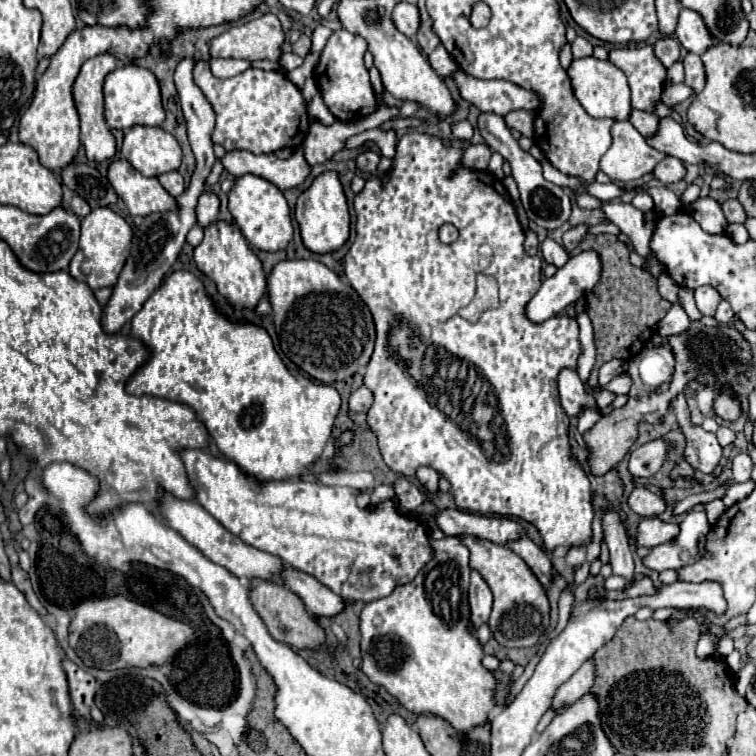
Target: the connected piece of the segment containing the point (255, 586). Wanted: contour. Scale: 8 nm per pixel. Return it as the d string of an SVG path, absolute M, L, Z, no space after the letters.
M254 581L252 583L252 601L254 601L256 613L260 615L266 629L270 631L270 635L276 641L286 643L290 647L296 647L298 651L302 651L302 649L320 649L326 643L326 633L318 625L316 617L312 617L306 611L302 599L296 593L292 593L288 587L278 585L278 583L270 583L270 581Z

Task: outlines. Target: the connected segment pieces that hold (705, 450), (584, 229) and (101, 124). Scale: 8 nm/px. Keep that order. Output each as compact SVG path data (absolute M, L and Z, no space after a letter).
M678 395L676 403L674 403L674 413L676 413L676 417L684 429L684 435L686 435L686 449L684 449L686 461L696 471L712 473L714 467L718 465L720 457L722 457L722 447L720 447L716 435L704 431L702 427L694 427L690 423L684 395Z
M576 225L576 227L570 227L566 233L564 233L564 249L566 251L572 251L580 245L580 241L586 237L588 233L588 225Z
M100 53L92 59L88 59L76 81L74 81L74 87L72 87L72 97L74 97L74 105L76 105L76 111L80 115L80 141L86 149L86 155L88 159L94 159L94 161L108 161L112 159L112 155L116 153L116 141L114 141L114 135L110 133L106 121L104 121L104 97L102 97L102 83L104 83L104 77L116 69L116 57L112 53Z

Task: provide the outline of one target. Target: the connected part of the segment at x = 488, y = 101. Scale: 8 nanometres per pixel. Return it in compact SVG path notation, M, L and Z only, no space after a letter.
M462 69L454 71L454 83L468 103L478 107L480 111L492 111L498 115L506 115L514 109L528 109L536 111L540 107L540 101L534 93L508 83L508 81L482 81L476 77L470 77Z

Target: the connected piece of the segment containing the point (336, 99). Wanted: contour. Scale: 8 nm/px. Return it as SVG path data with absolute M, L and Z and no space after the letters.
M338 29L330 35L330 39L320 55L318 67L314 71L314 79L316 79L318 87L322 89L326 107L332 111L332 115L338 121L344 121L344 123L360 121L362 117L370 115L378 107L370 79L368 79L368 71L362 61L364 53L366 53L366 41L362 37L352 35L346 29Z

